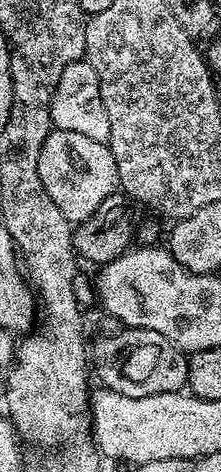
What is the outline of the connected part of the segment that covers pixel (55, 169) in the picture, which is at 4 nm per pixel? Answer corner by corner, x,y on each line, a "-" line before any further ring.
53,130
38,153
38,177
42,177
42,187
50,193
50,201
62,209
62,217
75,225
86,221
106,197
117,194
120,186
118,165
114,153
107,143
99,143
82,133

